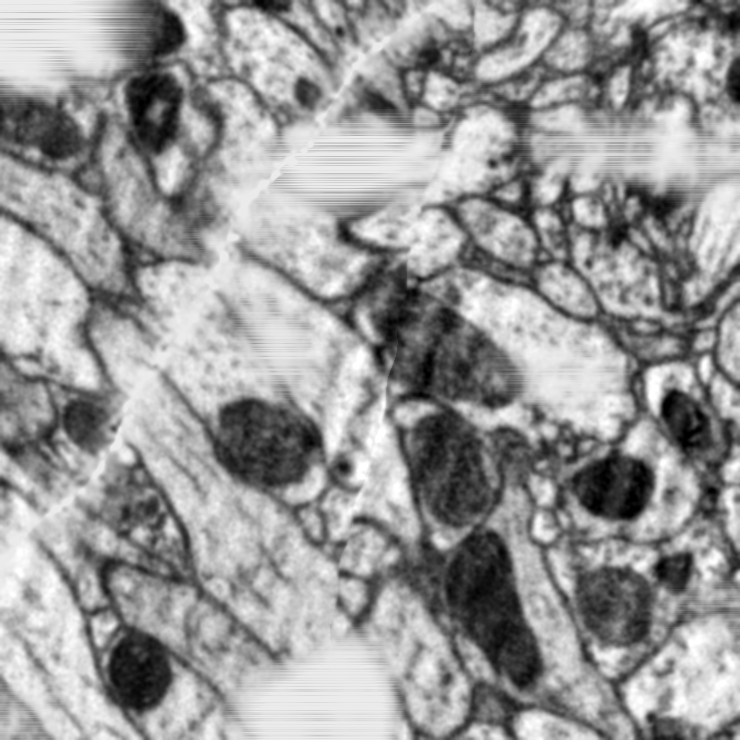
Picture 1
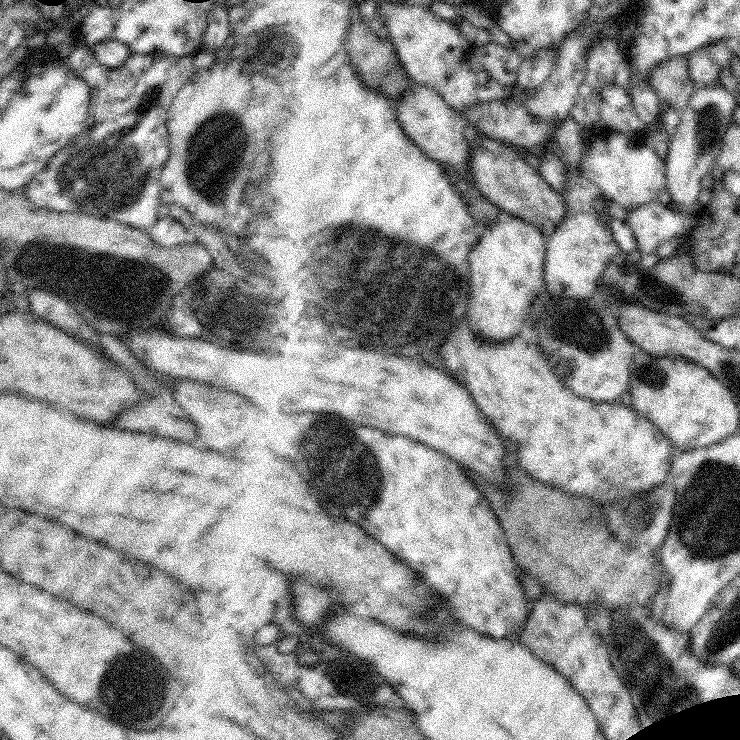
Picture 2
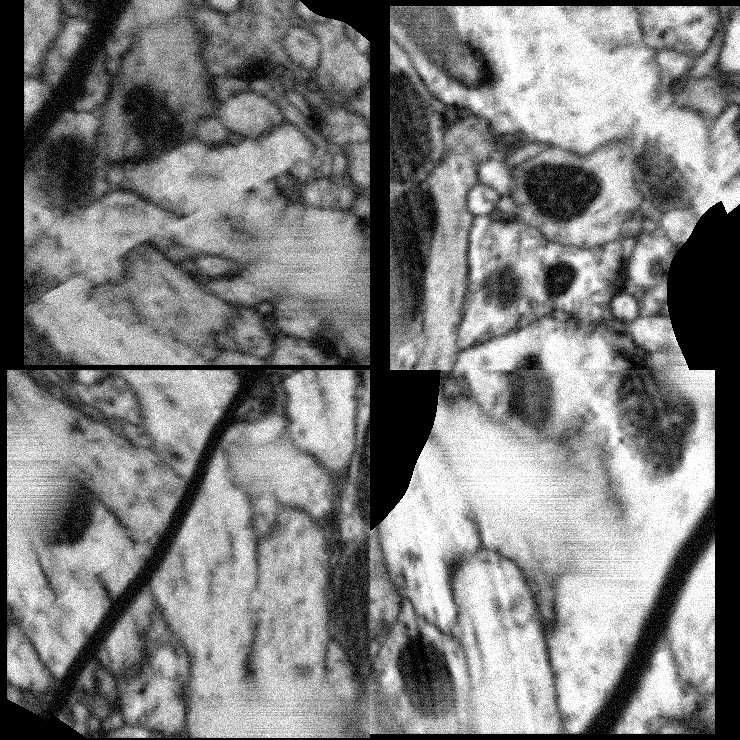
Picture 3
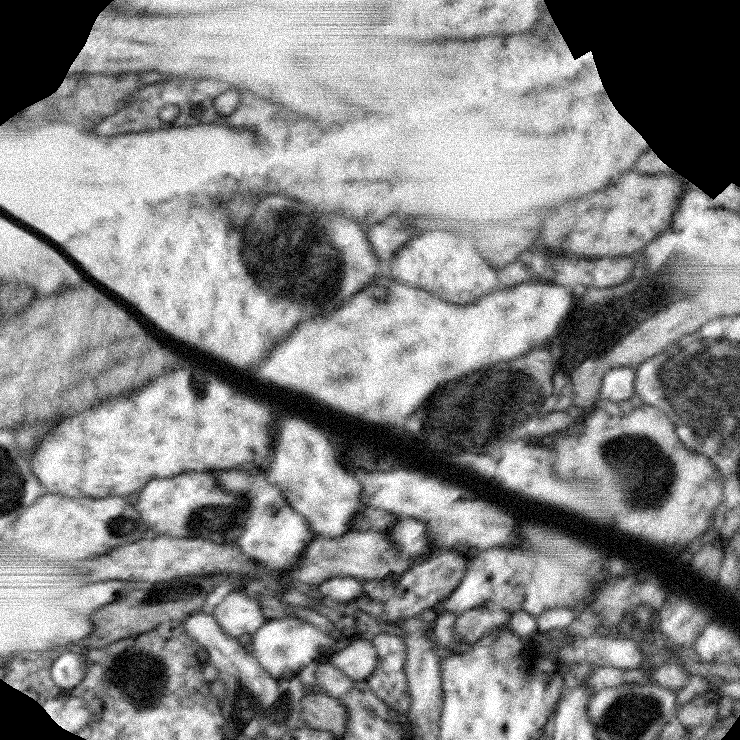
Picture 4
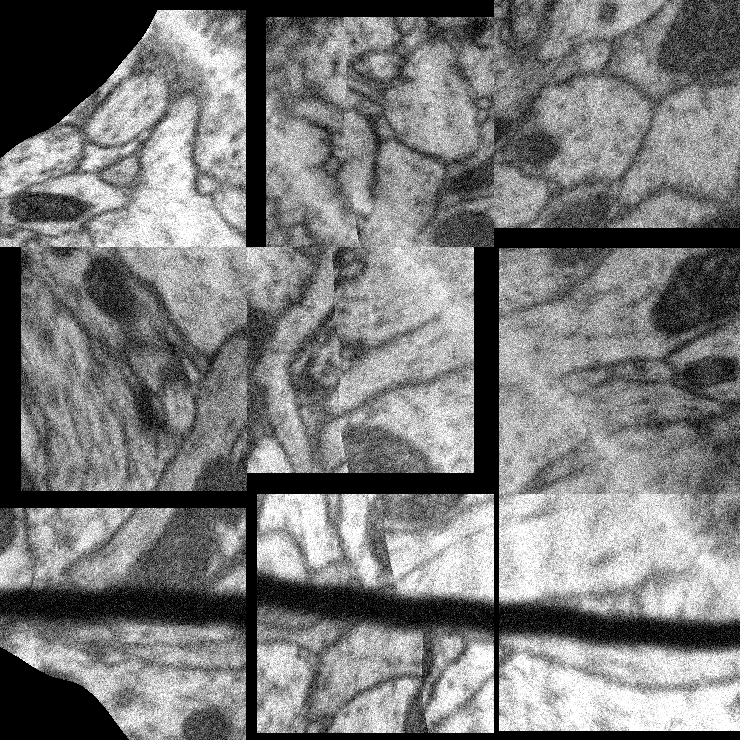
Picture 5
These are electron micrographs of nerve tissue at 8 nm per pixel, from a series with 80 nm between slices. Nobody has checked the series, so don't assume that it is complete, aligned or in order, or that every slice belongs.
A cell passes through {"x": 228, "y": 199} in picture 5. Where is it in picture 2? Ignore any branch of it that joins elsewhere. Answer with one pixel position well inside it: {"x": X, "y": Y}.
{"x": 426, "y": 119}

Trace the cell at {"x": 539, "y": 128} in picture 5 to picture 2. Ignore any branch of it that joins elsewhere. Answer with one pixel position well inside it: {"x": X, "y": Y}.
{"x": 683, "y": 399}

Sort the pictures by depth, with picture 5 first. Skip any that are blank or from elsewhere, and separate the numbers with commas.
5, 3, 1, 2, 4

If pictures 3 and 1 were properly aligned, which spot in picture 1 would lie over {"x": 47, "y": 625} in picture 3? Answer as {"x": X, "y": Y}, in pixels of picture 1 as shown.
{"x": 172, "y": 736}

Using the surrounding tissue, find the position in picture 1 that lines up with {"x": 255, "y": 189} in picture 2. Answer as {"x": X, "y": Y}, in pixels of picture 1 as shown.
{"x": 574, "y": 443}

